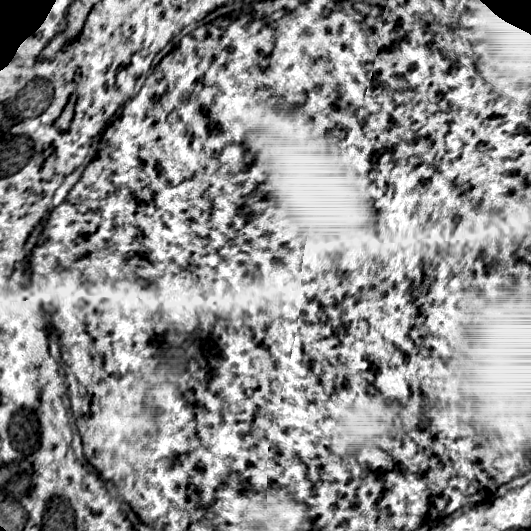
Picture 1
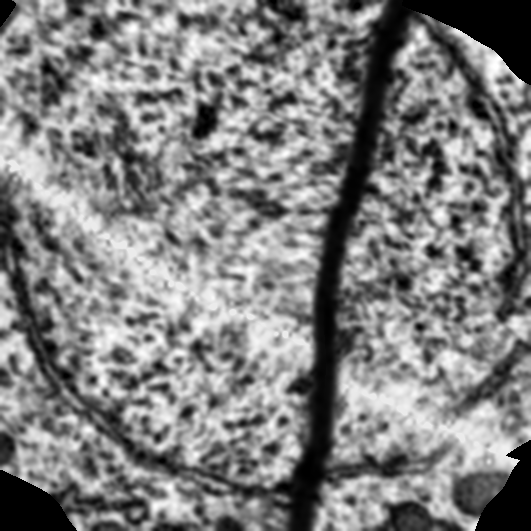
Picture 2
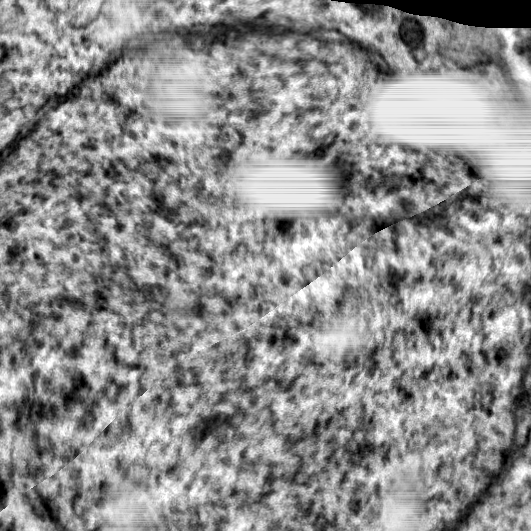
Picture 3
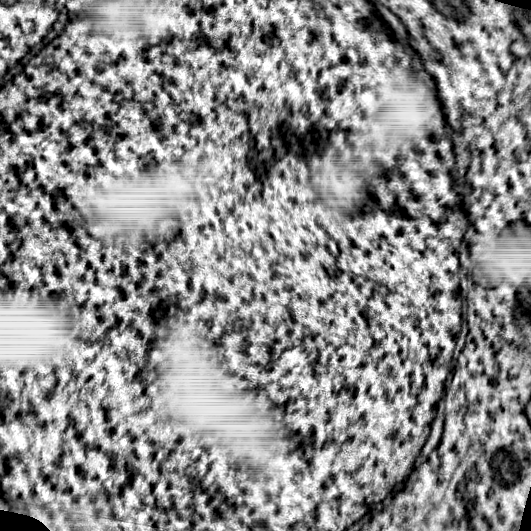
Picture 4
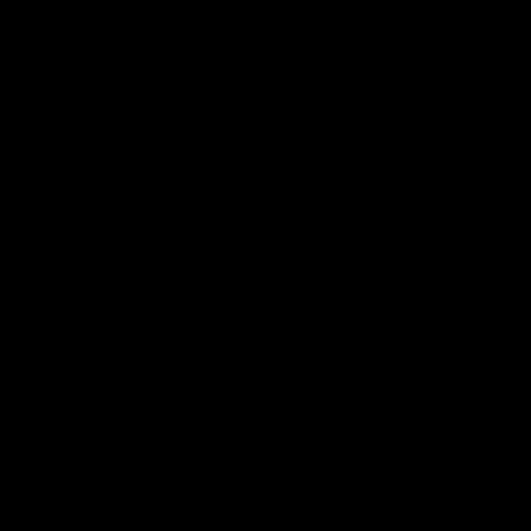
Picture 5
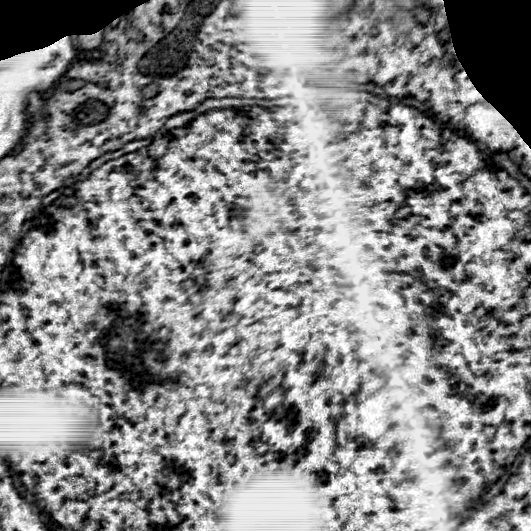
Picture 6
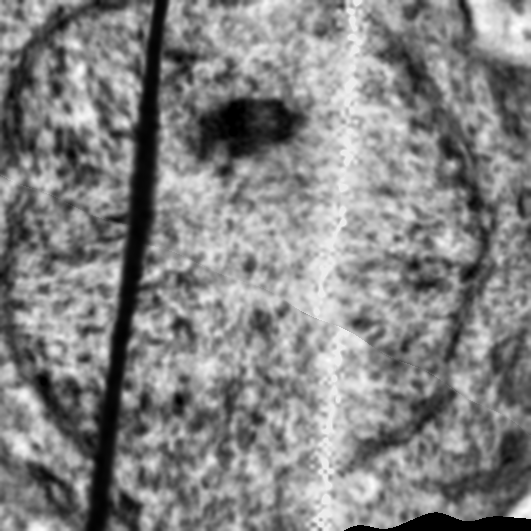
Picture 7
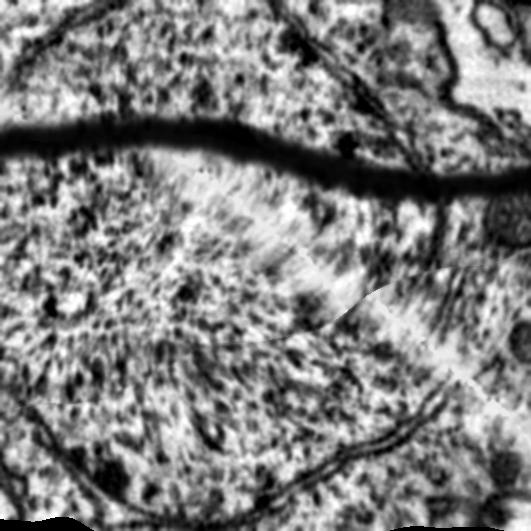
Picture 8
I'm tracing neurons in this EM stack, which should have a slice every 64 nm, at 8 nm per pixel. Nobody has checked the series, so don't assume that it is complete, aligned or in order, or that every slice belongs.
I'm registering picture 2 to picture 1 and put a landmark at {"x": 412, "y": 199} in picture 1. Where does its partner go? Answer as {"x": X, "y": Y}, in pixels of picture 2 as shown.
{"x": 216, "y": 143}

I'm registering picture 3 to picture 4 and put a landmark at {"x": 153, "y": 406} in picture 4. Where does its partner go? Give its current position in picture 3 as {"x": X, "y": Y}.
{"x": 229, "y": 456}

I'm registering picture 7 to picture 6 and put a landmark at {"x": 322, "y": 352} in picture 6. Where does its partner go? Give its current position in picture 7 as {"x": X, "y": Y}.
{"x": 203, "y": 282}

